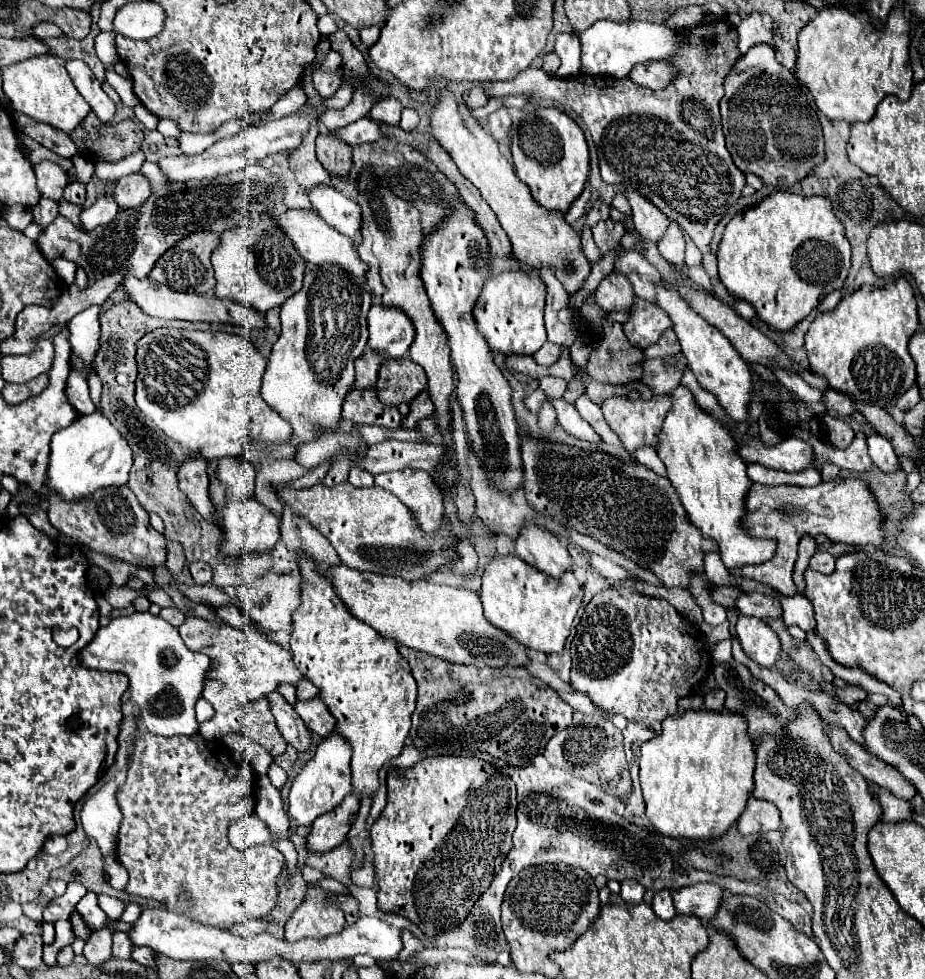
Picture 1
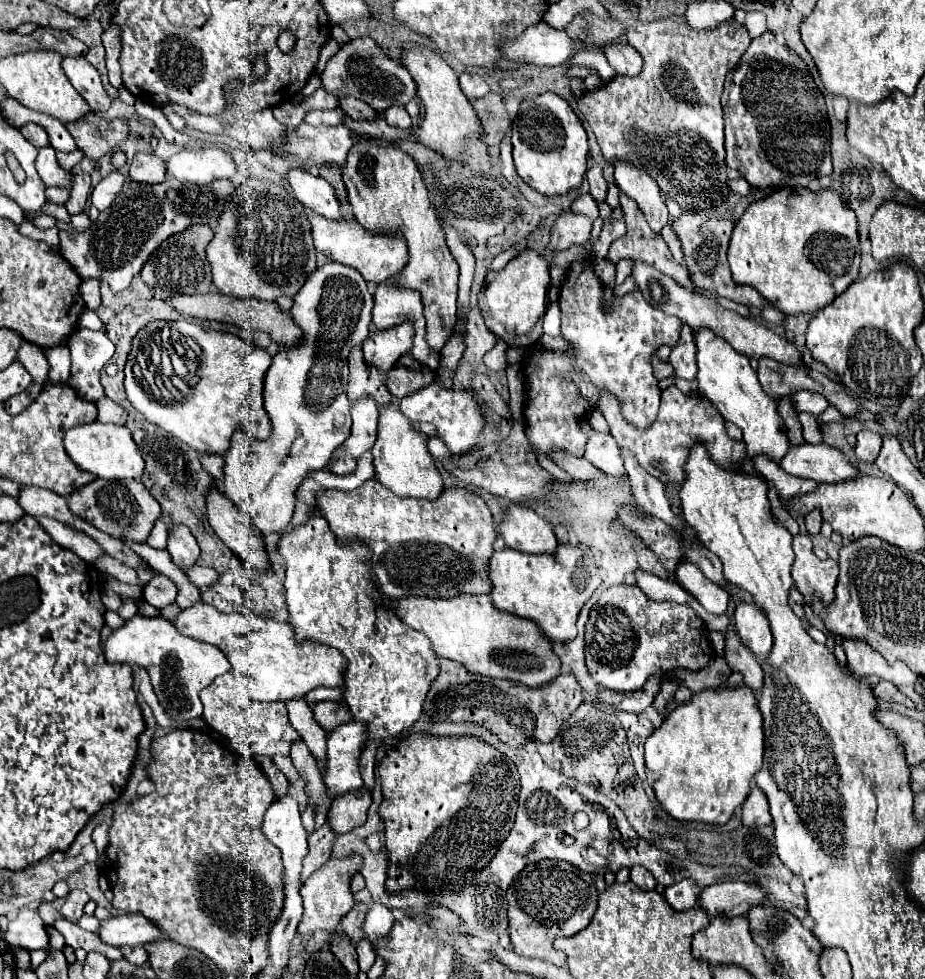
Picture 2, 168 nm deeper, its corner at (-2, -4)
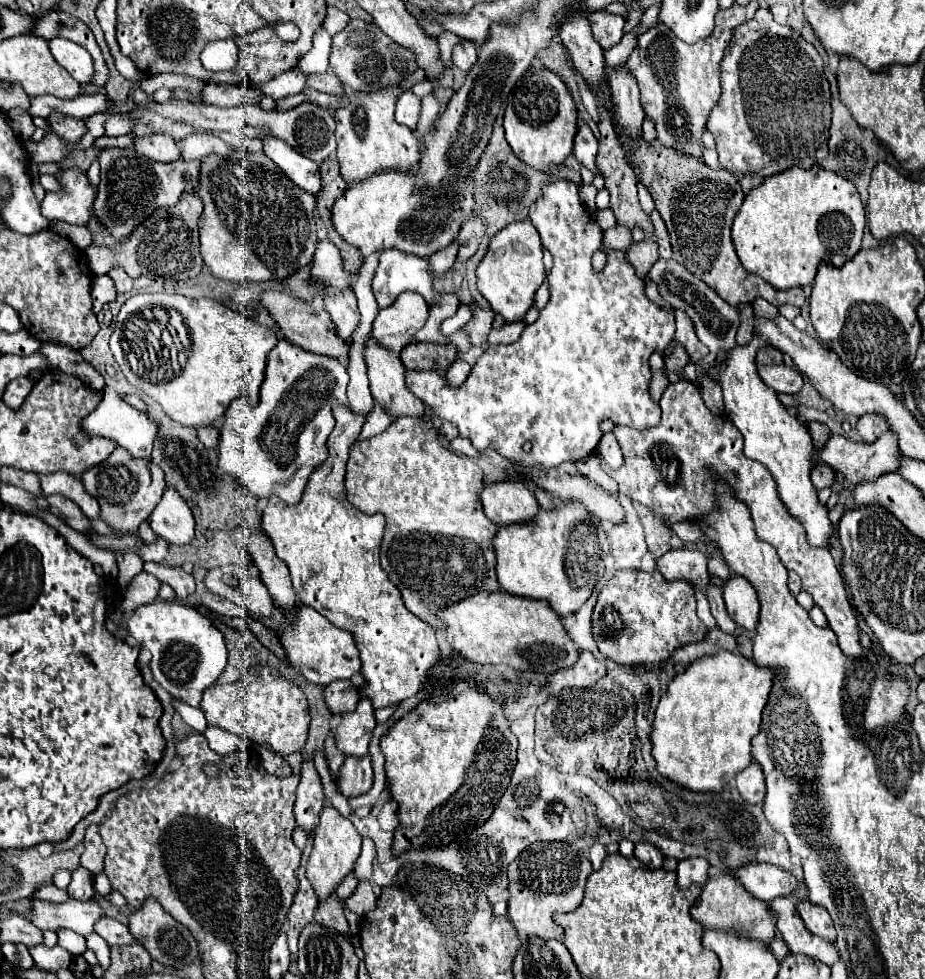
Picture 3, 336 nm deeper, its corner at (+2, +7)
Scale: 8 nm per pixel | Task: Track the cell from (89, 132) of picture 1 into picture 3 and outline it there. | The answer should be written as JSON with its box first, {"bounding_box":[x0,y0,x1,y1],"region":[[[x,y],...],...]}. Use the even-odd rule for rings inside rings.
{"bounding_box":[48,116,86,142],"region":[[[50,116],[48,118],[52,130],[64,138],[66,142],[78,142],[86,134],[86,120],[76,116]]]}

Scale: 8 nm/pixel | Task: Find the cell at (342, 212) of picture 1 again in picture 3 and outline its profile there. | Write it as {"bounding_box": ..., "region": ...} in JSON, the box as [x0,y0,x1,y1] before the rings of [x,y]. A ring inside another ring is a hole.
{"bounding_box":[264,138,322,196],"region":[[[264,138],[264,152],[266,156],[302,190],[310,192],[312,196],[318,196],[322,190],[320,184],[320,170],[318,164],[308,160],[306,156],[294,152],[288,144],[284,144],[278,138]]]}

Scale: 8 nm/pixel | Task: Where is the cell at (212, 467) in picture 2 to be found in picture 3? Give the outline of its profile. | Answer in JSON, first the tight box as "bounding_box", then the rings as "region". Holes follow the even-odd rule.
{"bounding_box":[198,428,218,450],"region":[[[200,428],[198,430],[198,438],[202,440],[202,444],[206,448],[216,450],[216,446],[218,446],[218,430],[214,430],[214,428]]]}

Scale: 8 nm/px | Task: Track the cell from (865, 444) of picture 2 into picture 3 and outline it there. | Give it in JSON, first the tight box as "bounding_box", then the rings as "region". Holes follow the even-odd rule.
{"bounding_box":[856,414,888,444],"region":[[[864,414],[858,418],[856,430],[866,444],[872,444],[874,440],[878,440],[878,436],[888,432],[888,424],[880,414]]]}

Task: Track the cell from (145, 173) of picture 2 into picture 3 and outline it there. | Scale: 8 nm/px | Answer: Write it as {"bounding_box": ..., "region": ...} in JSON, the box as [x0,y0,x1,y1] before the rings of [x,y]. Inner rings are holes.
{"bounding_box":[134,134,180,162],"region":[[[148,134],[144,138],[134,140],[134,148],[138,154],[156,160],[156,162],[174,162],[180,158],[180,150],[176,140],[166,134]]]}

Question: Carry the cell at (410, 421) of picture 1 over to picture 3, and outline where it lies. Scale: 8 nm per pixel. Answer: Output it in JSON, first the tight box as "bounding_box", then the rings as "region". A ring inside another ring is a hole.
{"bounding_box":[456,218,486,264],"region":[[[472,218],[462,226],[462,230],[456,238],[458,240],[458,258],[456,258],[456,262],[464,264],[470,256],[476,254],[476,248],[482,240],[484,230],[486,230],[486,224],[482,224],[480,218]]]}

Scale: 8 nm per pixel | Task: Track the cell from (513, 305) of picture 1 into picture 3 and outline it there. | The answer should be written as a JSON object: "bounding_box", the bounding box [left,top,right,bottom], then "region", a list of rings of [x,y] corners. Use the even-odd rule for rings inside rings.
{"bounding_box":[478,222,546,324],"region":[[[512,222],[500,230],[490,246],[488,254],[482,258],[478,270],[478,290],[488,300],[494,314],[500,314],[508,324],[524,320],[526,312],[534,304],[534,294],[546,280],[542,264],[542,242],[536,228],[530,222]]]}

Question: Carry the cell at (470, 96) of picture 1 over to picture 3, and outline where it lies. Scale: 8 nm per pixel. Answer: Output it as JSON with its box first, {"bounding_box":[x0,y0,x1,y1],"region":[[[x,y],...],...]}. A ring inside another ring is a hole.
{"bounding_box":[452,42,478,72],"region":[[[472,42],[458,44],[452,50],[452,66],[460,68],[462,72],[470,72],[470,68],[476,64],[476,60],[478,60],[478,52],[476,52]]]}

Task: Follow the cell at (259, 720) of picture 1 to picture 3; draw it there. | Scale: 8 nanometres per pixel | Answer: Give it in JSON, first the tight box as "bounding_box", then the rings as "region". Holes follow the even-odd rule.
{"bounding_box":[200,668,308,756],"region":[[[270,668],[248,670],[240,680],[232,684],[214,684],[206,688],[200,710],[204,712],[210,726],[234,732],[242,738],[250,738],[256,744],[270,746],[282,756],[300,752],[308,738],[308,702],[306,696],[292,680],[278,676]]]}

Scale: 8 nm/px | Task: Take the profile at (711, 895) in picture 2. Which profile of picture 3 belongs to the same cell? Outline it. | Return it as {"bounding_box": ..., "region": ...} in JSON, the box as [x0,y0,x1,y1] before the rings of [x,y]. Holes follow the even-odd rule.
{"bounding_box":[732,862,796,902],"region":[[[752,862],[736,868],[732,874],[750,896],[764,902],[770,902],[778,896],[788,896],[796,888],[796,878],[788,870],[772,864]]]}

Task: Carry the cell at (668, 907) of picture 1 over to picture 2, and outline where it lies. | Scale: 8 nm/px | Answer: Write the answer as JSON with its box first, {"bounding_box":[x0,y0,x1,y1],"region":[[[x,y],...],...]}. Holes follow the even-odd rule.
{"bounding_box":[664,879,702,911],"region":[[[682,879],[680,883],[666,887],[664,897],[676,911],[688,911],[698,903],[700,893],[702,893],[702,887],[694,879]]]}

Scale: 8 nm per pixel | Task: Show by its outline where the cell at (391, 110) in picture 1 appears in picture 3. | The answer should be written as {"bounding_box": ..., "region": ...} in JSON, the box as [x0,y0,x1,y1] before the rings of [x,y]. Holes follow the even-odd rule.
{"bounding_box":[396,90,420,130],"region":[[[410,90],[400,94],[398,102],[396,102],[396,120],[398,120],[398,124],[404,124],[410,130],[414,130],[416,122],[418,122],[418,114],[420,114],[420,100]]]}

